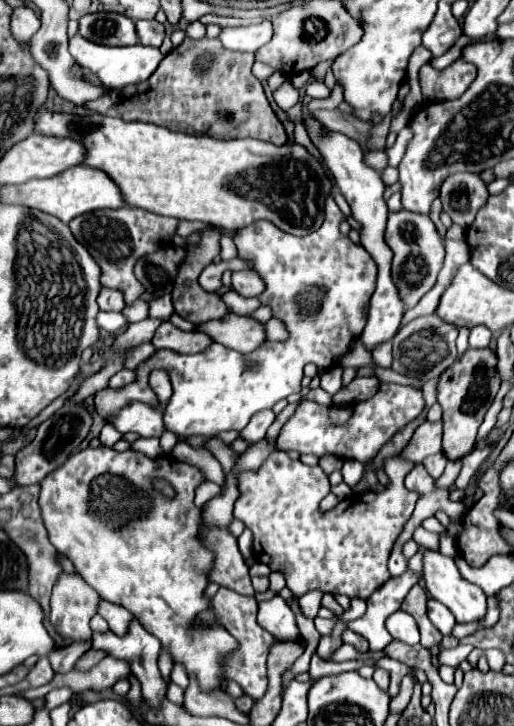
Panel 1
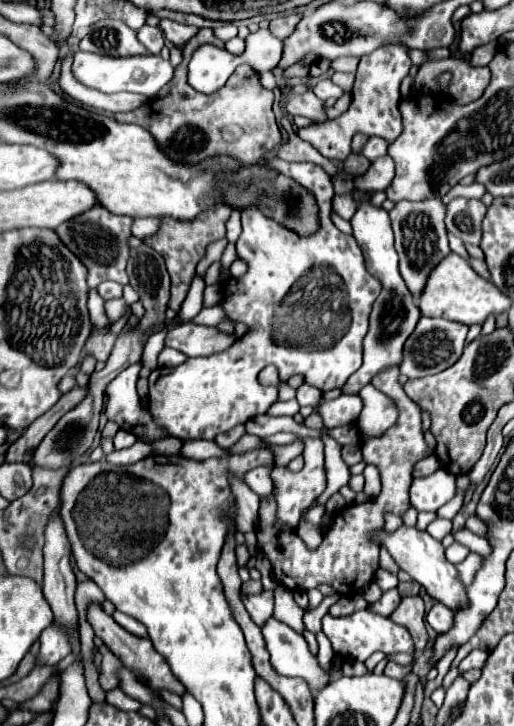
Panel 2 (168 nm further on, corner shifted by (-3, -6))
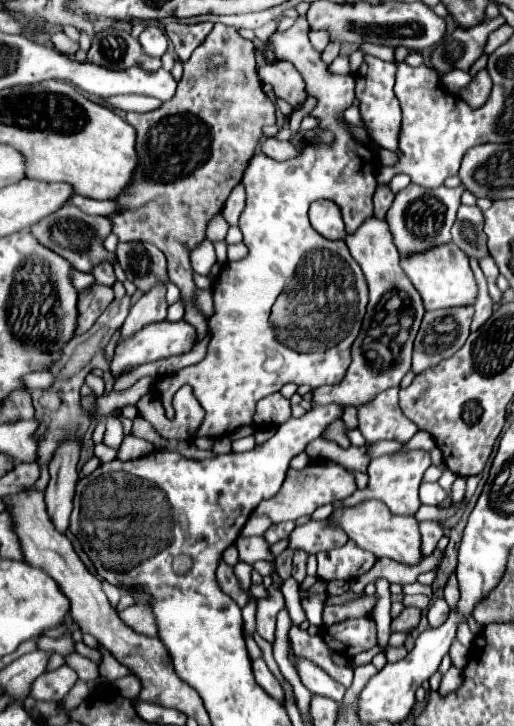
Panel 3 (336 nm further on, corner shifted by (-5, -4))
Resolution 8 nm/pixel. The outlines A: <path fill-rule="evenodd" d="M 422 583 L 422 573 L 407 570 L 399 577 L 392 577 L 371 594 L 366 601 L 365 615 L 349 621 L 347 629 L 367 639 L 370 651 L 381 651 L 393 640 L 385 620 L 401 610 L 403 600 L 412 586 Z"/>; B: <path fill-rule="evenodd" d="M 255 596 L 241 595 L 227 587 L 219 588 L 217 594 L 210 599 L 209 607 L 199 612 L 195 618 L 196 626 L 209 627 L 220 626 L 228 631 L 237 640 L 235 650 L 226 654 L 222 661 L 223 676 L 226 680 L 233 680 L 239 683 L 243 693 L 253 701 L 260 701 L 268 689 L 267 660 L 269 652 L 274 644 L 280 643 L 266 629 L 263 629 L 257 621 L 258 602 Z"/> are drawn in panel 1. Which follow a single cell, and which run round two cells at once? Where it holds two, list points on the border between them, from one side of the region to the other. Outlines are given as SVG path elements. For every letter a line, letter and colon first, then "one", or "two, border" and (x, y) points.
A: one
B: one

